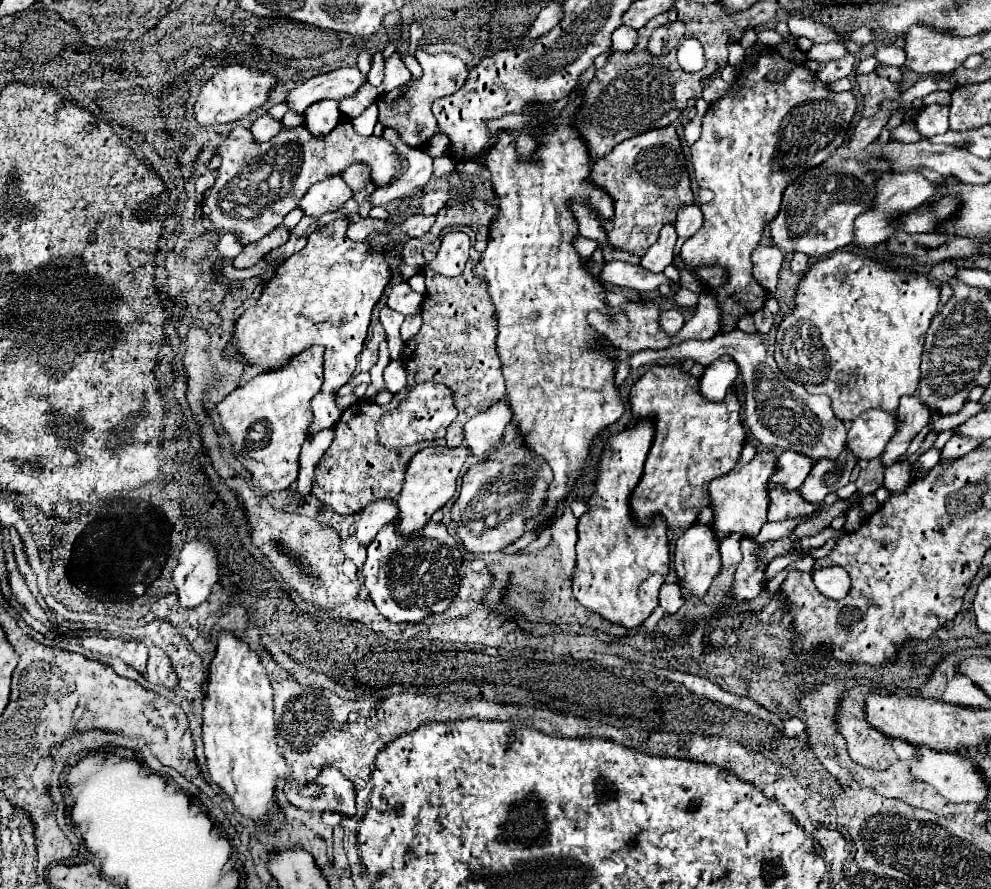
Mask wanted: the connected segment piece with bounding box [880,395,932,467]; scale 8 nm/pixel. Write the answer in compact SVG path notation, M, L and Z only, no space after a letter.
M904 395L900 399L900 407L896 413L898 413L898 431L886 445L884 453L880 455L886 467L894 465L898 457L906 453L910 441L920 433L924 425L928 425L932 415L932 411L928 411L928 407L924 407L924 403L920 403L920 399L916 399L914 395Z

